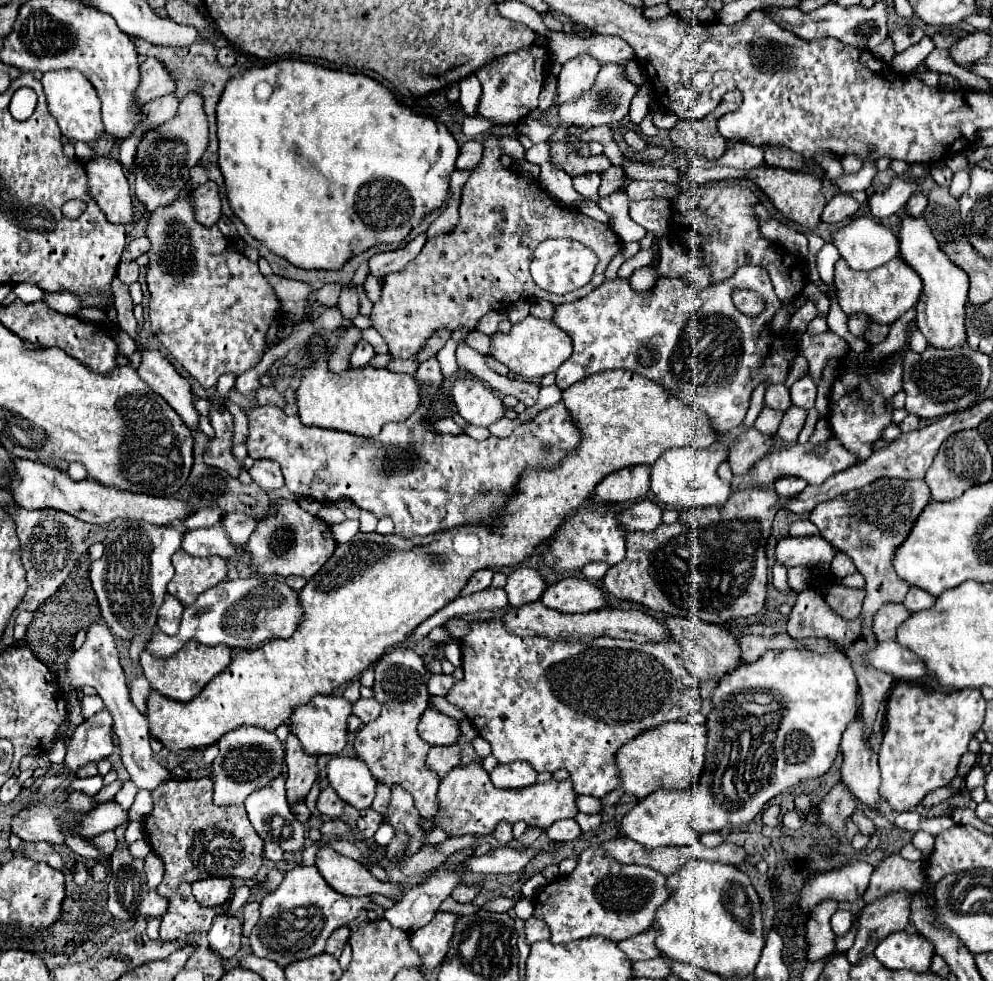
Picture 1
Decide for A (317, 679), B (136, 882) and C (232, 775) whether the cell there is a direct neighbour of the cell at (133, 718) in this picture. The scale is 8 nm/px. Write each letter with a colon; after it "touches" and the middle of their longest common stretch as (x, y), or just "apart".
A: touches (147, 724)
B: apart
C: apart

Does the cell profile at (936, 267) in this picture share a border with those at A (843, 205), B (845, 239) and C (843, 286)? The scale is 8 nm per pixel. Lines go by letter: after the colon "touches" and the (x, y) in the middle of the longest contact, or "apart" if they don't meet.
A: apart
B: touches (899, 246)
C: touches (918, 276)

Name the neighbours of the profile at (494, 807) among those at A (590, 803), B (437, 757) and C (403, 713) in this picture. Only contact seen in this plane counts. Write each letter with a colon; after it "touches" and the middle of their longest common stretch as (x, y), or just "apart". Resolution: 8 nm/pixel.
A: touches (576, 804)
B: touches (450, 770)
C: touches (437, 799)

